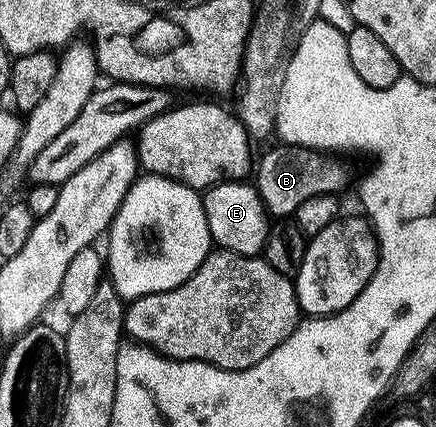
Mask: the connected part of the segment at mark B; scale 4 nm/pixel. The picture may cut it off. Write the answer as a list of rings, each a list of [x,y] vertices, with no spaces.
[[[276,145],[273,151],[259,156],[254,171],[254,186],[262,197],[269,216],[284,221],[294,217],[298,209],[319,195],[336,195],[344,183],[344,171],[335,163],[333,156],[319,151],[310,151],[306,147]]]

